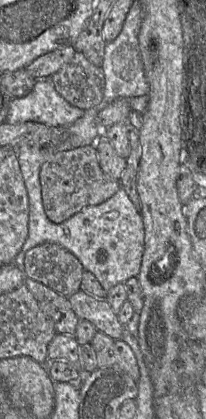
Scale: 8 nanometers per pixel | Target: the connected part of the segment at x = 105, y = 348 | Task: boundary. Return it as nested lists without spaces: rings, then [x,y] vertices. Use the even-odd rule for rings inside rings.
[[[97,331],[90,344],[95,351],[98,368],[118,367],[138,381],[140,370],[136,356],[123,339],[113,339]]]

